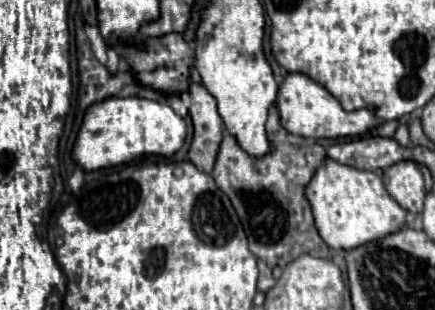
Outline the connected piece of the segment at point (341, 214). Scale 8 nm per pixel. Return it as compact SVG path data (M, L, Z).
M326 158L324 166L316 170L312 182L306 186L306 198L312 206L320 236L334 250L348 252L406 228L406 210L390 198L376 172L356 170L330 158Z

